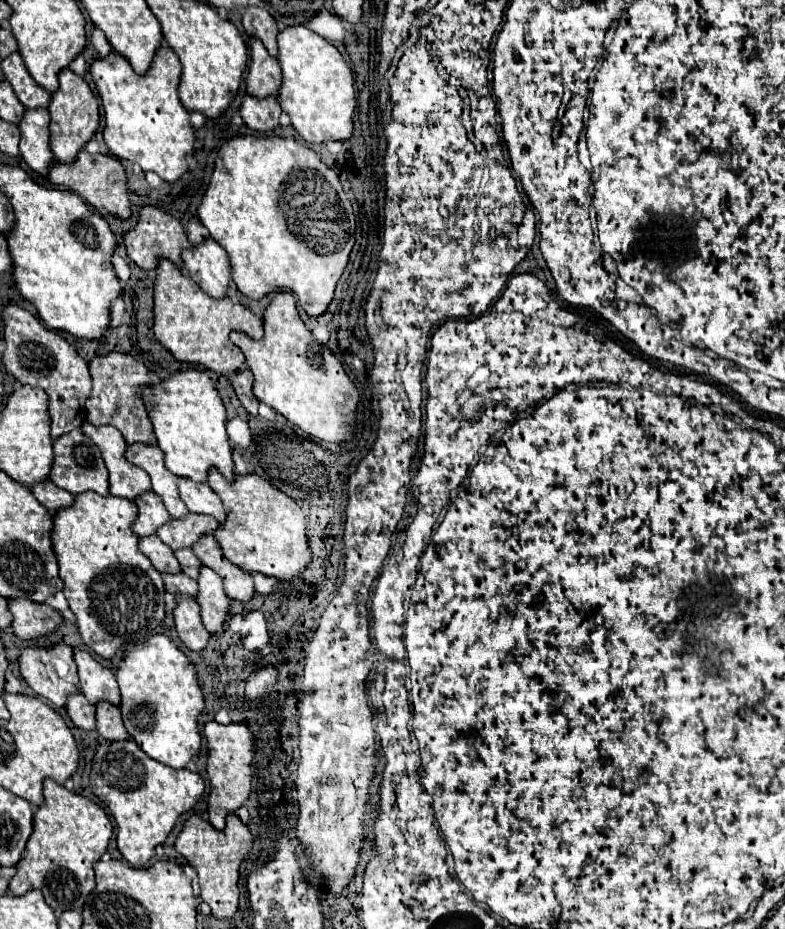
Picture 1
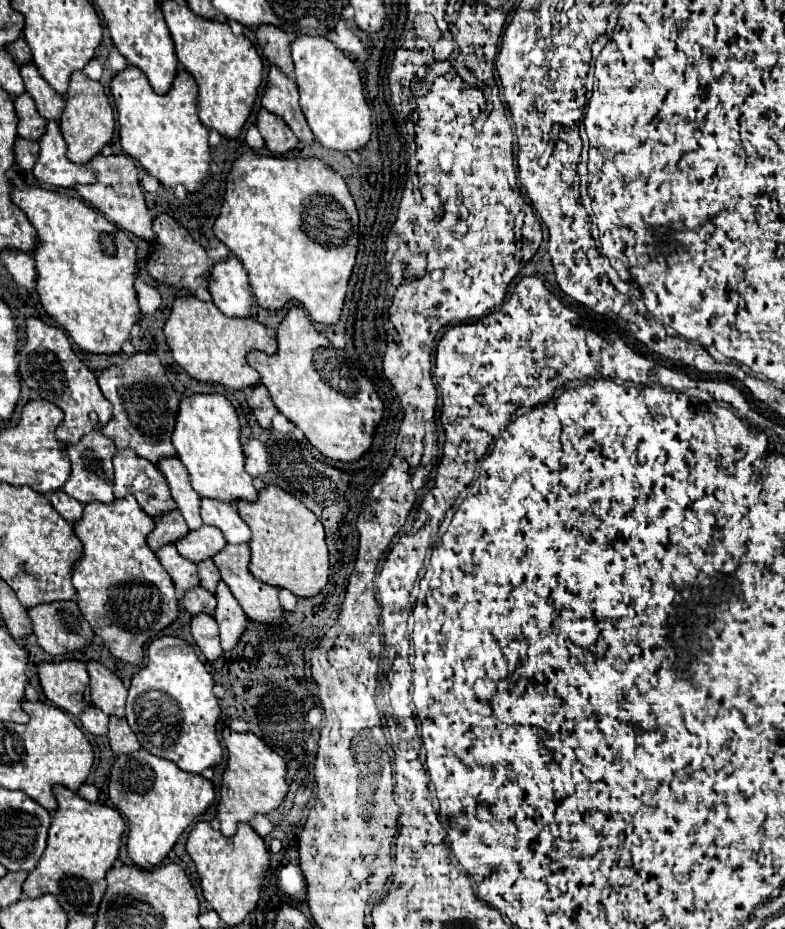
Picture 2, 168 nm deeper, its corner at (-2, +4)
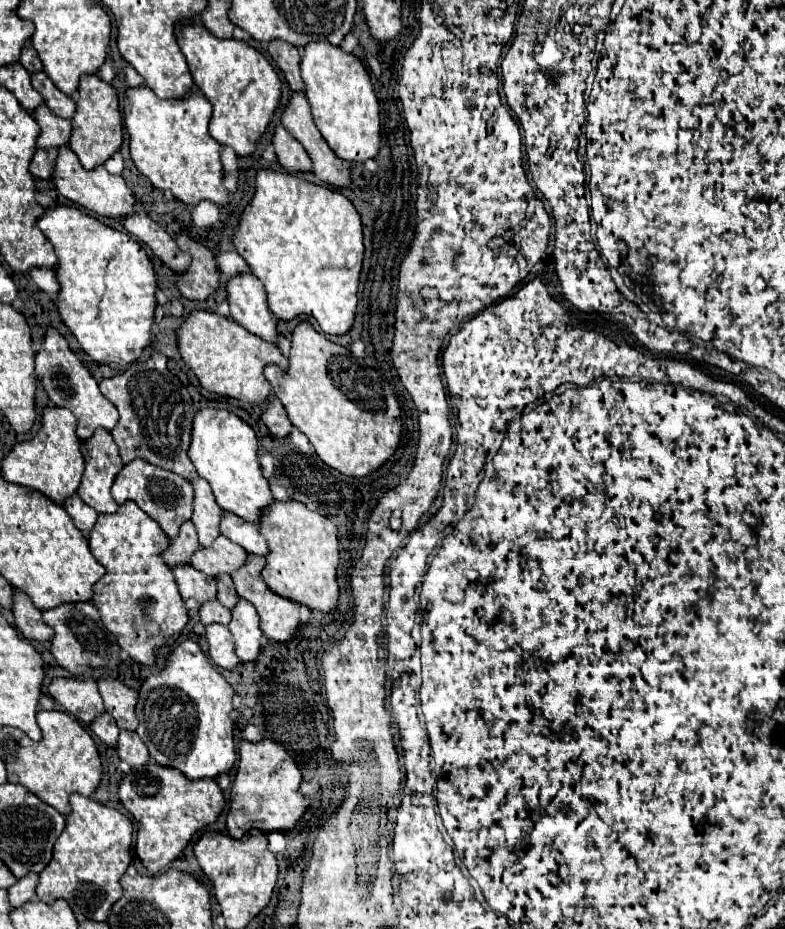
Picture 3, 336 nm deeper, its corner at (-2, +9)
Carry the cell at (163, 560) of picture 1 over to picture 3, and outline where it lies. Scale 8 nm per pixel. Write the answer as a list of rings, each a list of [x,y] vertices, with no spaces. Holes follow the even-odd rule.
[[[178,564],[172,566],[180,596],[194,598],[198,604],[204,604],[206,600],[216,596],[216,582],[210,576],[204,576],[204,572],[192,568],[190,564]]]

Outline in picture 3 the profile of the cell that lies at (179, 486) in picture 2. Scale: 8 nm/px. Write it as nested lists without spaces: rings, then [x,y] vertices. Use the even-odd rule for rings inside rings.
[[[200,476],[192,478],[190,480],[196,496],[194,496],[194,502],[192,502],[192,522],[196,526],[196,532],[198,532],[198,540],[202,546],[210,546],[212,540],[220,534],[220,506],[216,504],[214,500],[214,494],[208,486],[206,480],[202,480]]]

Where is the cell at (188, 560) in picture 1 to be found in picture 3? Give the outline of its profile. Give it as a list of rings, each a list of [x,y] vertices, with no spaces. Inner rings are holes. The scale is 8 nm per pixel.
[[[228,574],[216,576],[216,584],[218,584],[218,594],[216,594],[216,598],[218,598],[226,608],[232,608],[232,606],[236,604],[236,590],[234,590],[232,578],[230,578]]]

